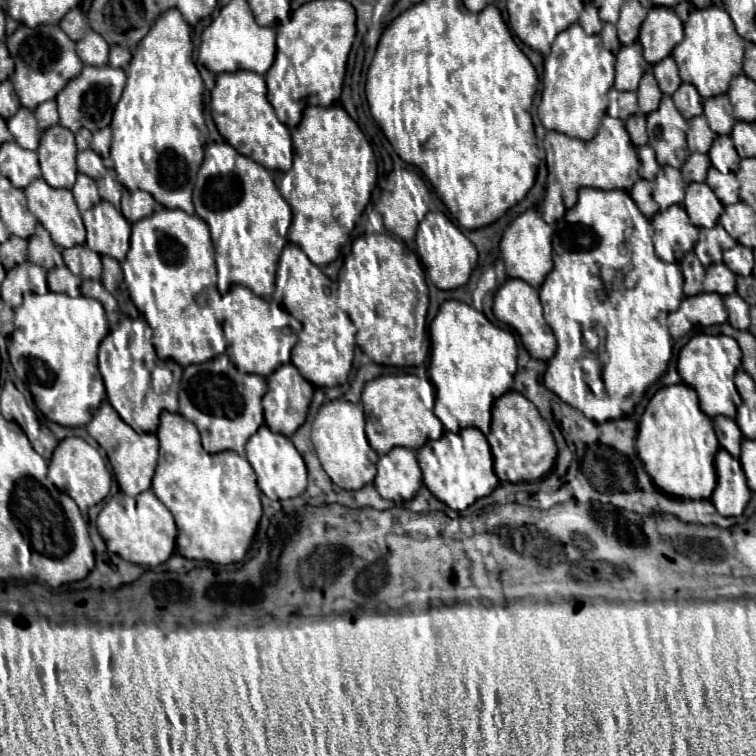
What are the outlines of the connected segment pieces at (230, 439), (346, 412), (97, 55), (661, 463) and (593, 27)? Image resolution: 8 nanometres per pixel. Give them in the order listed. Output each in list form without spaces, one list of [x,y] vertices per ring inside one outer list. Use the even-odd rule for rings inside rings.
[[[223,353],[207,363],[185,367],[181,387],[187,393],[185,391],[179,393],[179,413],[197,425],[201,439],[203,439],[203,449],[207,453],[219,453],[219,451],[231,449],[243,457],[247,439],[264,423],[261,399],[267,391],[265,377],[261,375],[243,377],[233,367],[229,357]],[[243,400],[245,405],[243,405]],[[203,411],[209,411],[209,413],[203,413]]]
[[[335,399],[325,403],[313,423],[311,441],[317,451],[317,457],[321,461],[321,467],[331,477],[331,481],[341,489],[361,489],[363,485],[373,483],[375,479],[375,463],[377,453],[371,449],[365,437],[365,415],[363,407],[345,401]]]
[[[89,31],[81,41],[77,41],[77,55],[85,65],[101,67],[107,63],[109,45],[101,35],[97,35],[95,31]]]
[[[669,385],[651,397],[639,423],[637,453],[645,471],[663,493],[687,499],[709,499],[717,483],[713,467],[717,451],[719,443],[713,421],[699,409],[697,393],[689,385]],[[649,409],[653,419],[649,419]]]
[[[591,3],[585,5],[585,9],[581,13],[581,19],[579,19],[579,25],[585,29],[587,35],[595,35],[595,33],[599,33],[603,29],[603,21],[599,19],[597,9]]]

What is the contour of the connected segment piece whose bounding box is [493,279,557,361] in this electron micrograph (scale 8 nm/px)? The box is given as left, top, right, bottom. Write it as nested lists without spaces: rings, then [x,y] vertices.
[[[507,279],[497,289],[495,299],[493,299],[493,315],[497,317],[497,321],[507,323],[509,327],[513,327],[519,333],[525,349],[529,351],[529,355],[533,359],[549,361],[555,355],[557,341],[555,341],[551,327],[543,319],[543,307],[539,303],[539,293],[537,293],[537,289],[529,287],[529,283],[525,283],[523,279]]]

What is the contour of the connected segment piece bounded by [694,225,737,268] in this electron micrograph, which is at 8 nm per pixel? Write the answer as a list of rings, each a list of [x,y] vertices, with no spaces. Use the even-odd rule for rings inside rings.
[[[721,225],[701,228],[694,253],[702,265],[707,268],[713,263],[721,263],[723,251],[731,249],[735,245],[737,245],[737,241],[733,237],[729,237],[729,233]]]

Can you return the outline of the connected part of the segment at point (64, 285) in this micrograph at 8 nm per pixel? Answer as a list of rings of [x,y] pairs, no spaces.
[[[53,267],[49,271],[47,283],[49,283],[51,291],[61,291],[61,293],[77,297],[79,295],[79,283],[81,283],[81,279],[75,277],[67,267]]]

